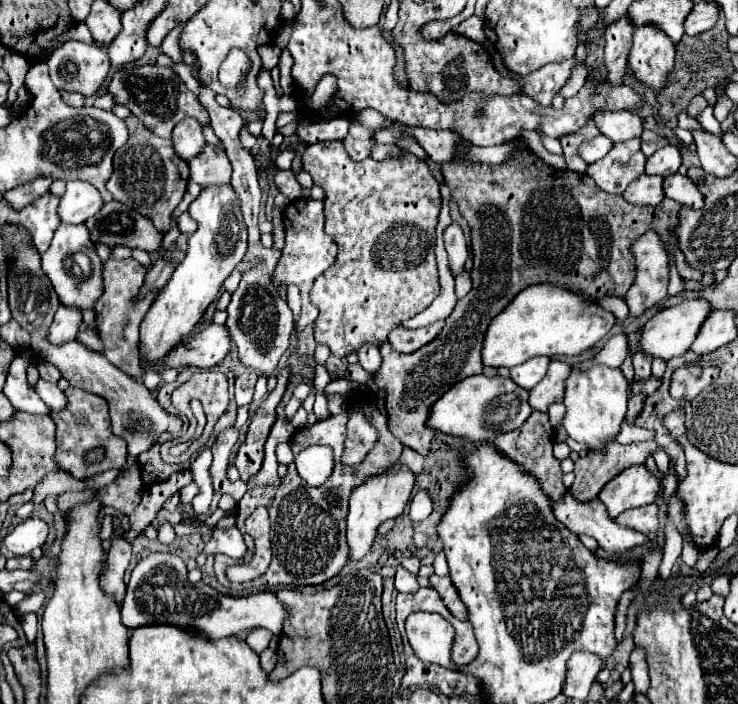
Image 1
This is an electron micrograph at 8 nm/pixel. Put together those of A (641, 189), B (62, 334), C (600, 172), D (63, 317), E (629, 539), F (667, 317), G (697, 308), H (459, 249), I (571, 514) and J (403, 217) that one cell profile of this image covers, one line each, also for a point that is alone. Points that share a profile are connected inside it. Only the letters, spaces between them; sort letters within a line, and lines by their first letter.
A
B D
C
E I
F G
H
J

